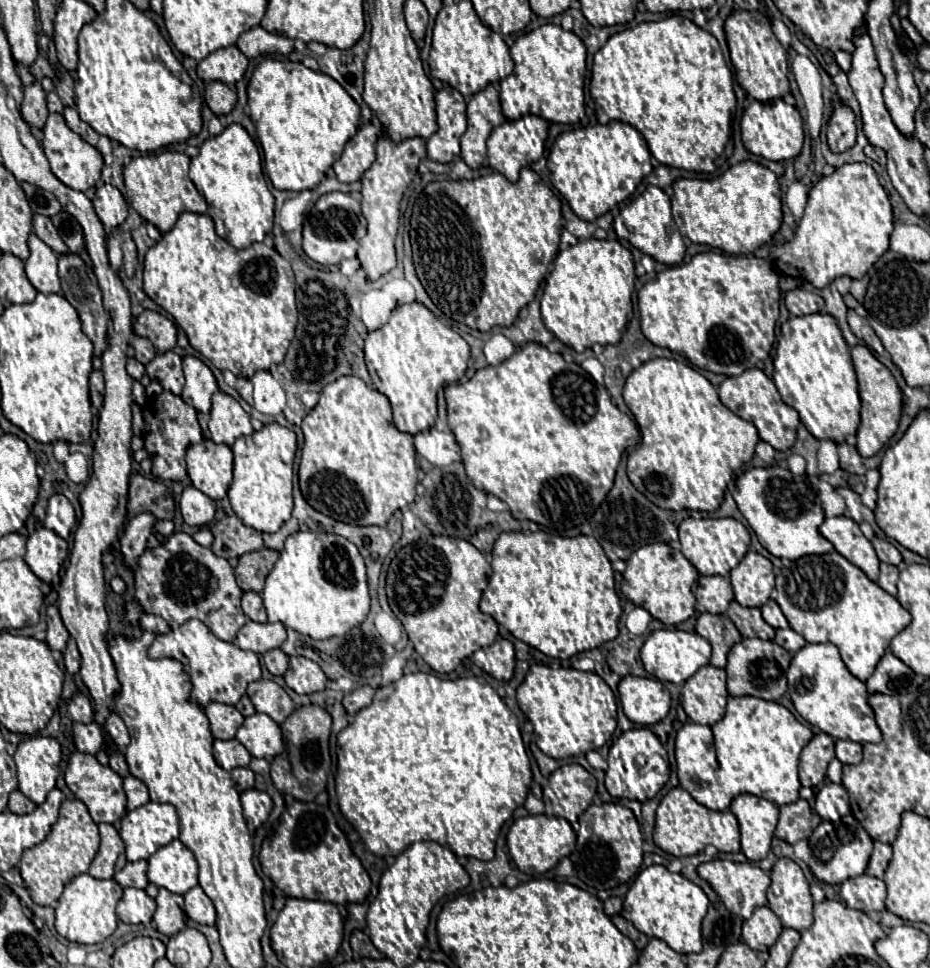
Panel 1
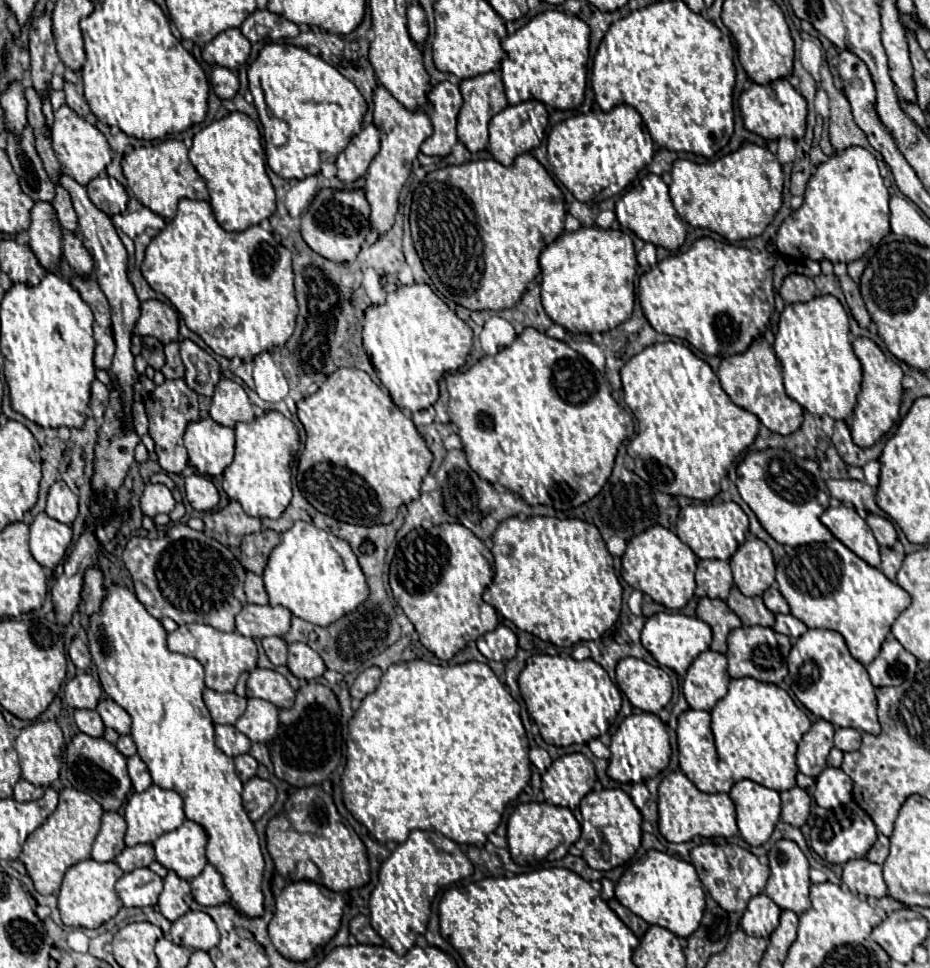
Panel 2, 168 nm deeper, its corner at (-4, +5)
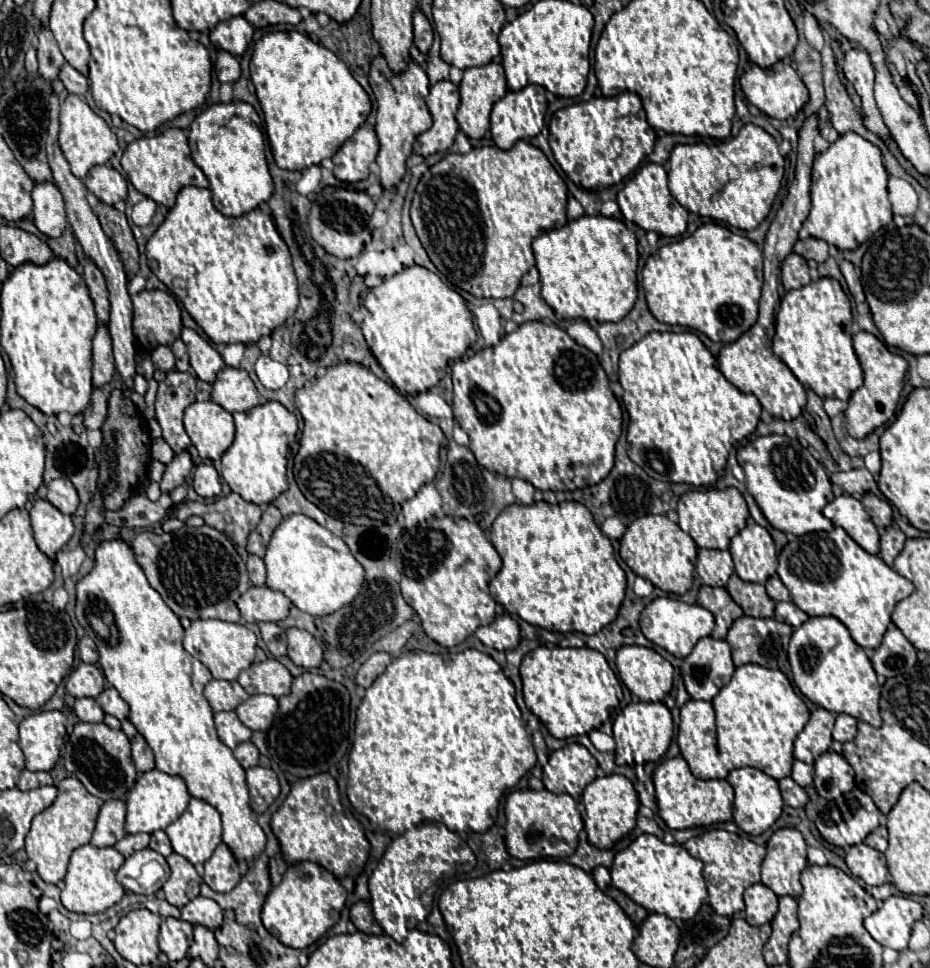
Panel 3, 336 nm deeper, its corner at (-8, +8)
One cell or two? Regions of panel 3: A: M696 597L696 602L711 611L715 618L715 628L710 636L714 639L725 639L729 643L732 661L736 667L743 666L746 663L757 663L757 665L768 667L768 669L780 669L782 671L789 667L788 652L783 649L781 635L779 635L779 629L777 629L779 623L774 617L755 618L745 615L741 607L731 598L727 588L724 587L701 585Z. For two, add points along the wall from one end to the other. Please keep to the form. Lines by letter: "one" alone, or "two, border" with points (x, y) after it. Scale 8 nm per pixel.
A: two, border (743, 615), (728, 628), (725, 638)

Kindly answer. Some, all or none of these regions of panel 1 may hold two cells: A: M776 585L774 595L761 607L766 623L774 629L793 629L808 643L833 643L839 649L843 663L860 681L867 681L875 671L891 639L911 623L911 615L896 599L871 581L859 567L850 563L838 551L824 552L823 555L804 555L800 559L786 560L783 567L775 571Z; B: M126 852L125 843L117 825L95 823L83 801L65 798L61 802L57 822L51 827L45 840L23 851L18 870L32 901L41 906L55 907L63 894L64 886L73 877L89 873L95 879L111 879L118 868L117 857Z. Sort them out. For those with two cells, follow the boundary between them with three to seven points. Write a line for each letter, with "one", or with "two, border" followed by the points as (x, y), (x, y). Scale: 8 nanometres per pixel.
A: two, border (773, 597), (782, 612), (790, 627)
B: two, border (98, 823), (98, 848), (88, 867), (88, 872)

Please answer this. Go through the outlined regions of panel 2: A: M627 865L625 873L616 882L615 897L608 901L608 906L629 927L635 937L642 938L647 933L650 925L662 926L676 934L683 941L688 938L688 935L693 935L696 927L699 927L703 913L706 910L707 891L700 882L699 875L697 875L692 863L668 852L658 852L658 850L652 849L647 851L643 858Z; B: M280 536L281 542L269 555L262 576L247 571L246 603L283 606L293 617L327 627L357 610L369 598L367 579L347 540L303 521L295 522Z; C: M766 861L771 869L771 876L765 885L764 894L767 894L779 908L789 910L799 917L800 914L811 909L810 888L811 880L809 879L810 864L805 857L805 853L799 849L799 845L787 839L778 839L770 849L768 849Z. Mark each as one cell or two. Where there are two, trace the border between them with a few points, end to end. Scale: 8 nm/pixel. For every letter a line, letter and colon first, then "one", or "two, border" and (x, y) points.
A: two, border (614, 899), (632, 911), (650, 924)
B: two, border (262, 576), (265, 590), (268, 604)
C: one

